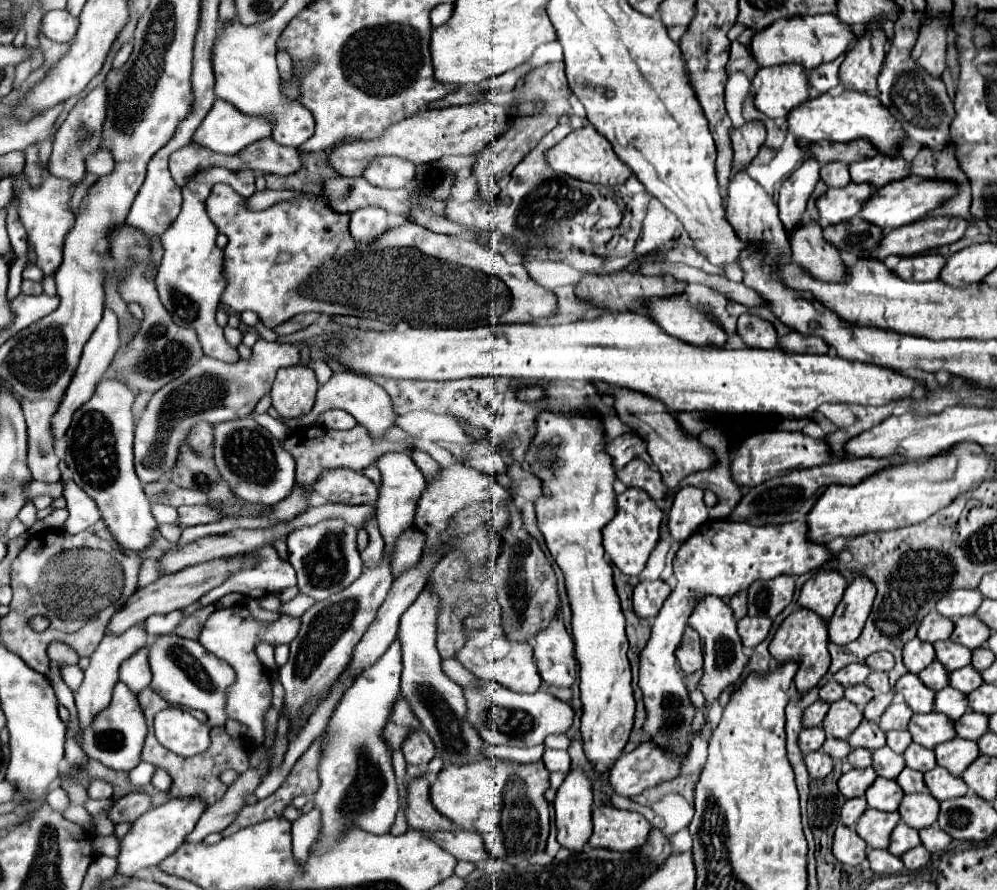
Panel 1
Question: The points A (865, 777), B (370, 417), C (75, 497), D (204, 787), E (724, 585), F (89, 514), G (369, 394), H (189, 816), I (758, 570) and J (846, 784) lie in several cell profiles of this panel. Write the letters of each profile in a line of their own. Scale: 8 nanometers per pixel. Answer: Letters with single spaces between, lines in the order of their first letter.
A J
B G
C F
D
E I
H

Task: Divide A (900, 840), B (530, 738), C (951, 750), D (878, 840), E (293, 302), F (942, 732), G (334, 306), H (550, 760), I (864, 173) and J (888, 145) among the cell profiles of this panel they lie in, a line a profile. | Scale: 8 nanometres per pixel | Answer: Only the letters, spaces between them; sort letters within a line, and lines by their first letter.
A
B
C
D
E G
F
H
I
J

